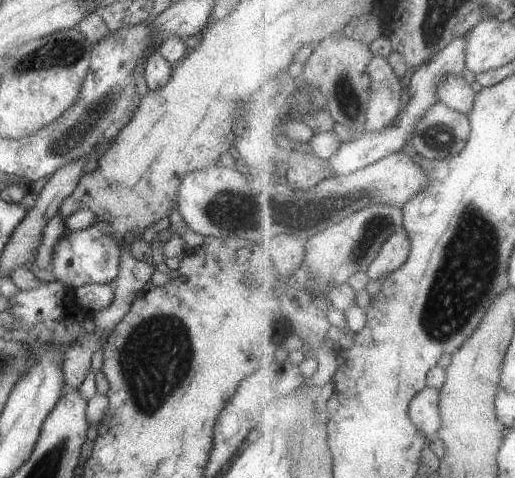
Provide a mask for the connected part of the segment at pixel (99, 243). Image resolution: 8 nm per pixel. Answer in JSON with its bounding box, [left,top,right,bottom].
[46,220,123,289]

